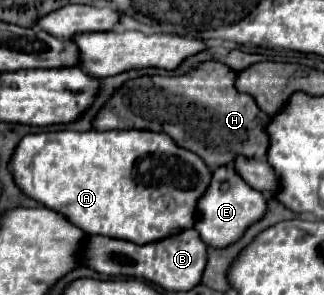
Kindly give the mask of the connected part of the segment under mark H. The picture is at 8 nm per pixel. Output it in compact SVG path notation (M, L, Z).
M201 62L197 68L183 76L139 76L127 80L123 86L119 86L113 96L107 100L107 104L99 110L99 114L93 118L95 130L151 130L151 132L165 132L175 140L177 146L195 152L207 166L227 166L233 164L235 156L247 156L255 160L263 160L263 150L267 150L267 134L265 126L269 122L269 116L259 110L255 100L249 94L241 94L235 90L235 72L227 68L221 62Z

